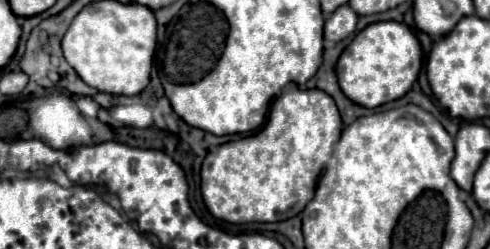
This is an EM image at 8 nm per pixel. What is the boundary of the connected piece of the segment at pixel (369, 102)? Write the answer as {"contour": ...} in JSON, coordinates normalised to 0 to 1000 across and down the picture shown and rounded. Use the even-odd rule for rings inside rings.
{"contour":[[[765,88],[741,112],[700,201],[688,313],[700,378],[745,434],[769,434],[835,369],[859,281],[859,185],[845,129],[818,88]]]}

